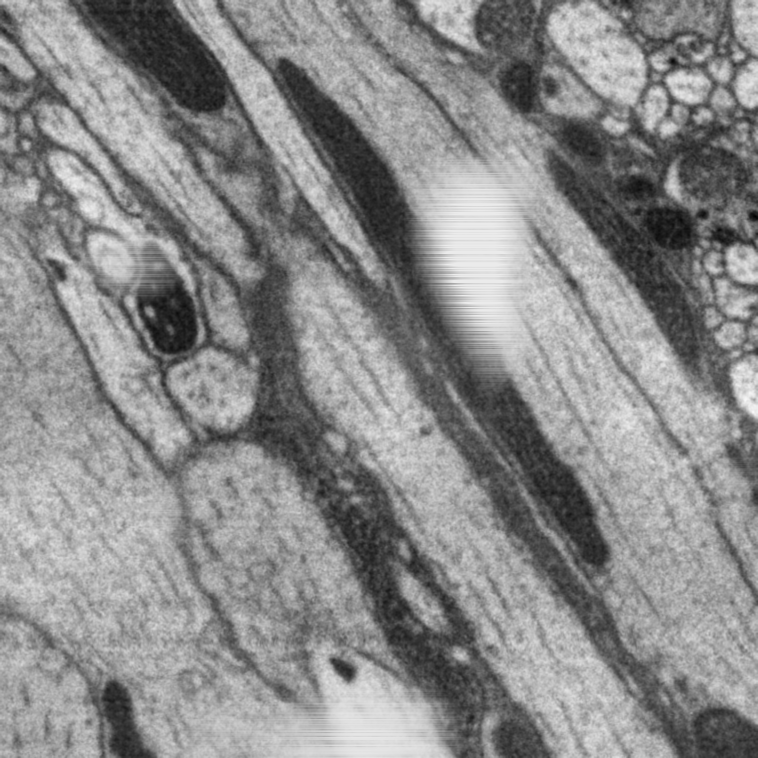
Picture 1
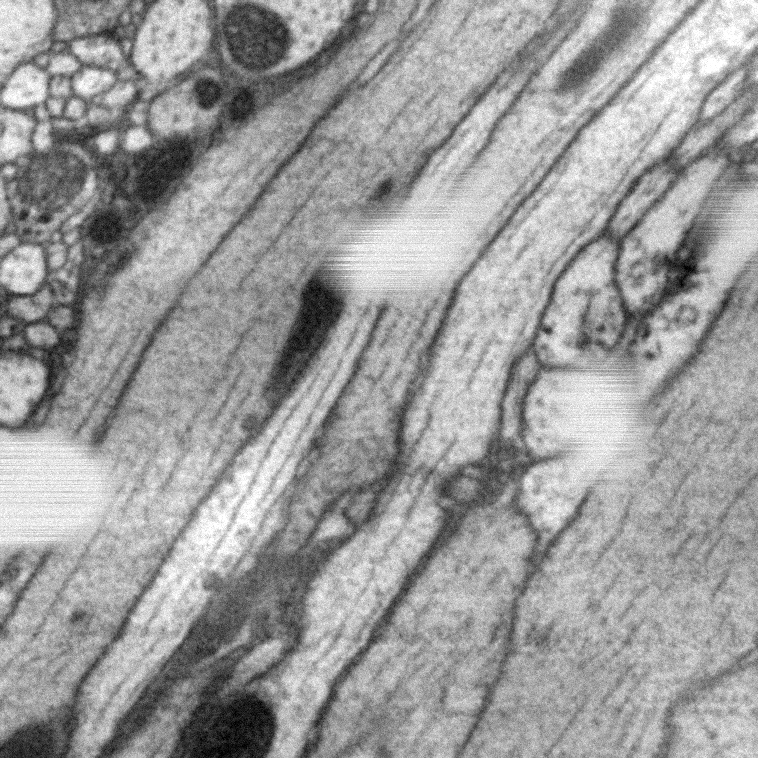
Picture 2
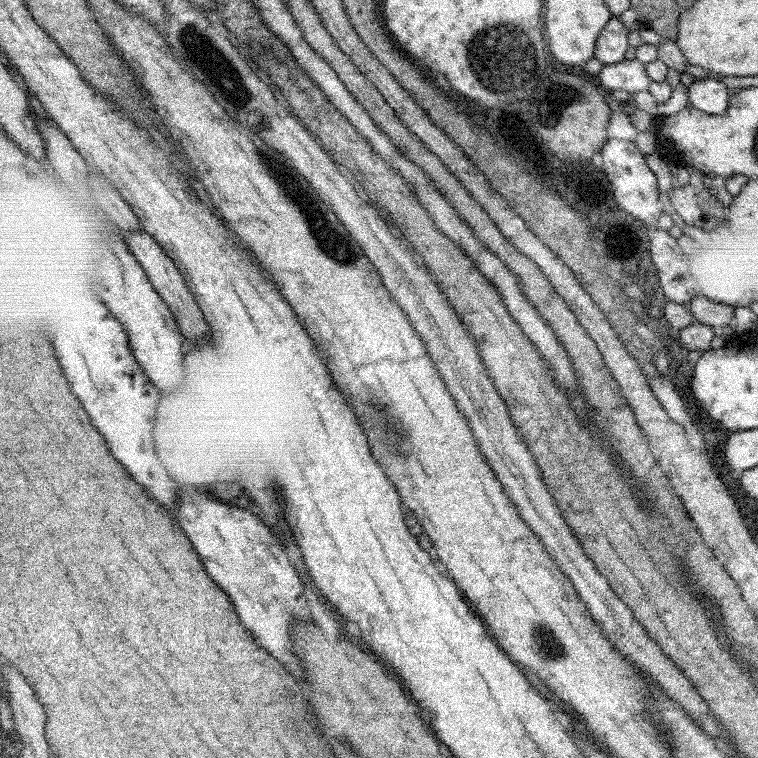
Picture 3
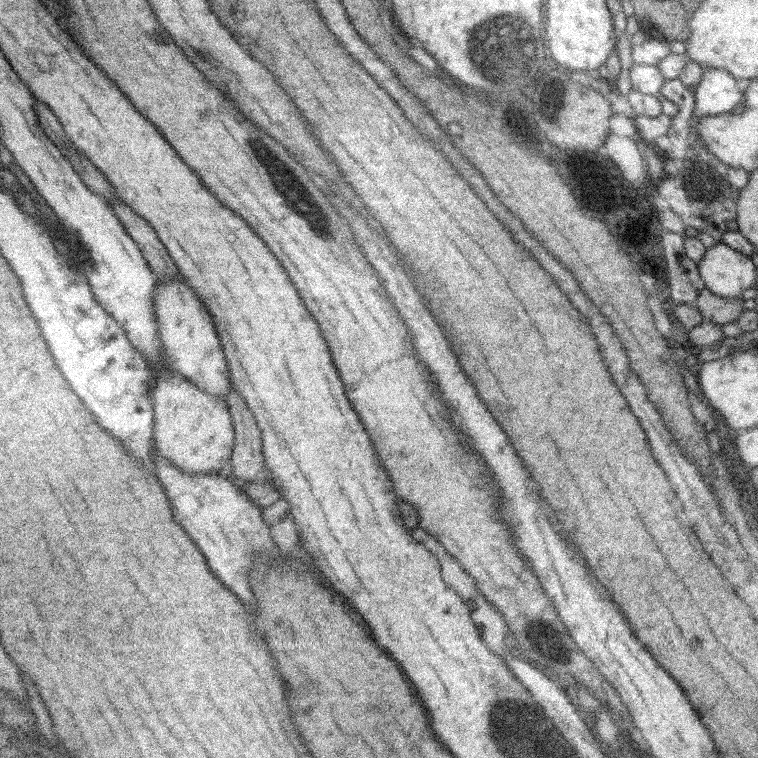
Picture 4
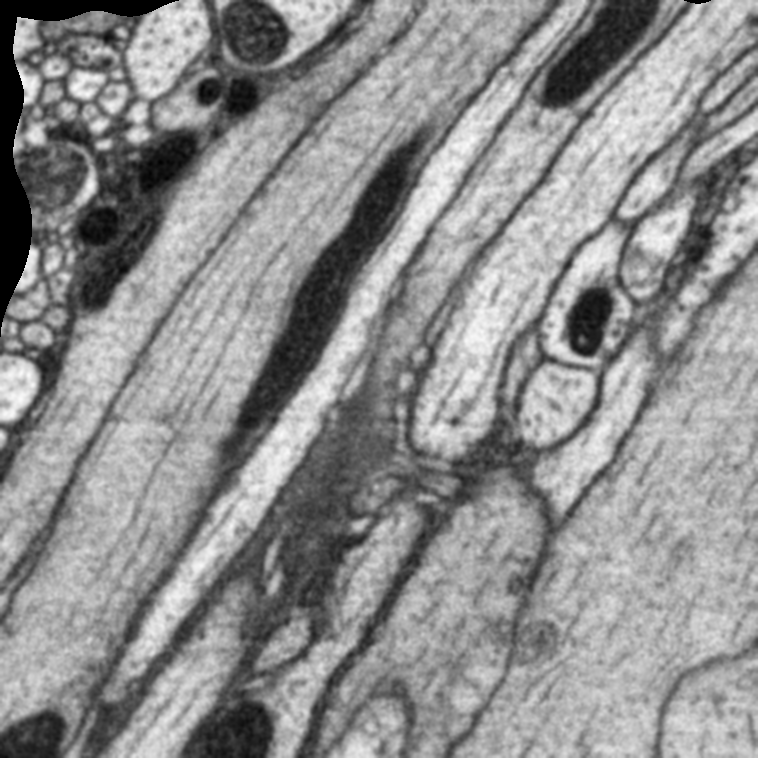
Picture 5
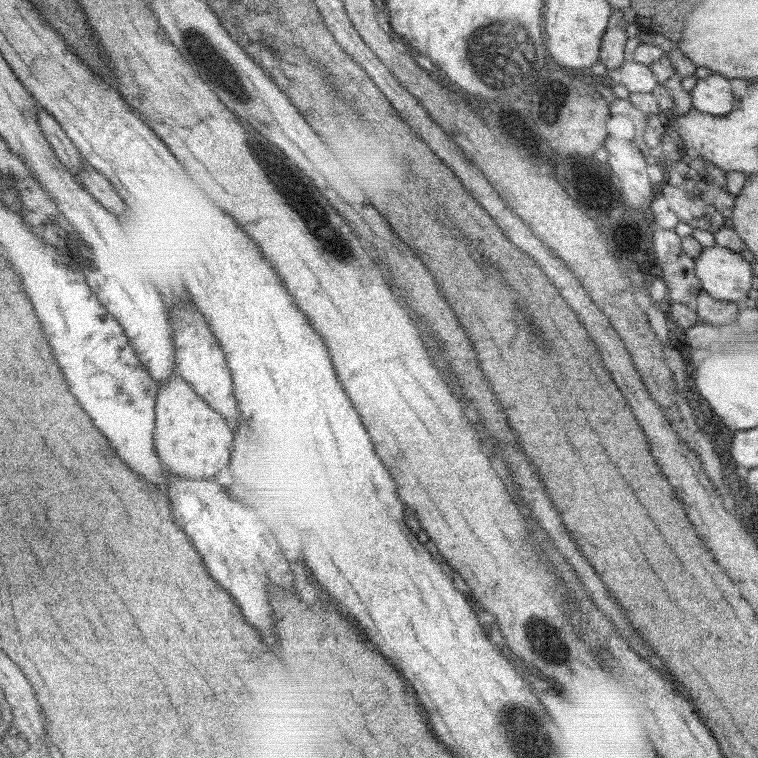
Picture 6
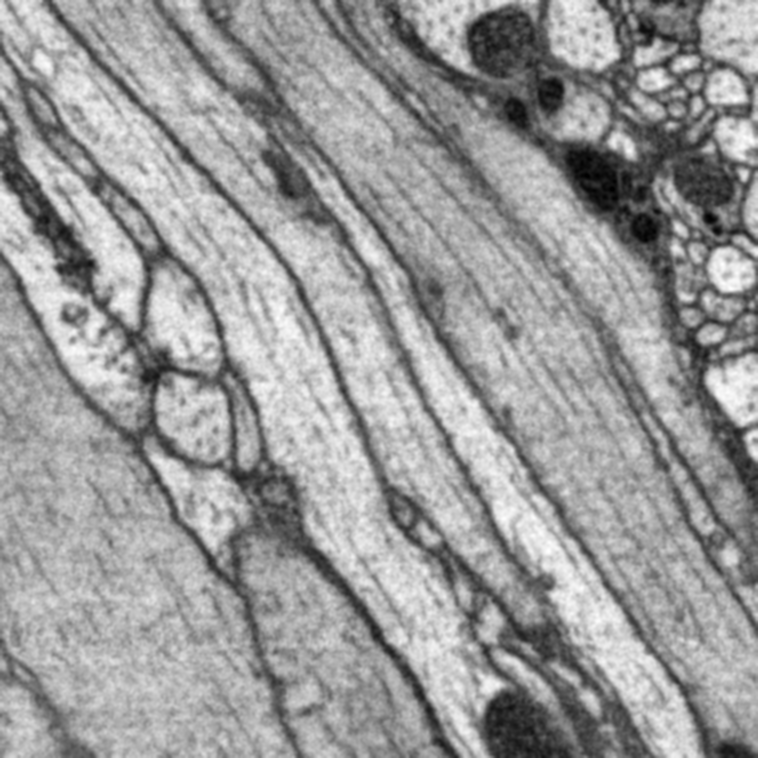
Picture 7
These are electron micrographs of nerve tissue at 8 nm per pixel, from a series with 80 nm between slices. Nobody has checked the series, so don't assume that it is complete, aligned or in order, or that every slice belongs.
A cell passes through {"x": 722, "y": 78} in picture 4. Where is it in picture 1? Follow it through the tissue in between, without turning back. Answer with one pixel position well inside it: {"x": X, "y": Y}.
{"x": 755, "y": 86}

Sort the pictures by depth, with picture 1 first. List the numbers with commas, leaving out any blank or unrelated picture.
1, 5, 2, 7, 4, 6, 3

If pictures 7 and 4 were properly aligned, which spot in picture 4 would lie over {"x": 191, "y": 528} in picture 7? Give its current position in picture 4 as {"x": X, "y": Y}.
{"x": 191, "y": 528}

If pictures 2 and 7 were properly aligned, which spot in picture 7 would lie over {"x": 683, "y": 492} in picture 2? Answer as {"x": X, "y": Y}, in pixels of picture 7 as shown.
{"x": 74, "y": 492}

